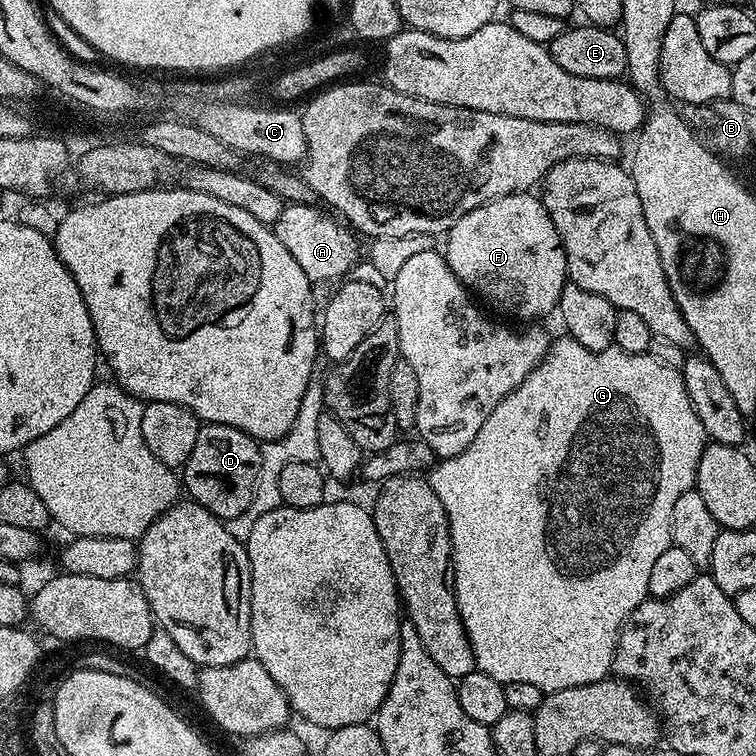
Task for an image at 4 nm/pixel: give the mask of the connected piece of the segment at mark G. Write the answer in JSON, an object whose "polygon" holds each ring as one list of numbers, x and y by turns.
{"polygon":[[567,334,561,335,561,337,561,340,553,339,551,343,549,343,548,355,545,356,544,361,525,378,522,382,522,386,518,386,510,394,506,394,506,398,502,398,502,402,498,402,498,406,494,406,490,418,486,418,486,422,482,422,482,430,478,430,478,434,474,434,474,442,470,442,470,446,466,446,466,450,462,450,462,454,441,459,426,476,428,485,432,487,434,494,438,494,438,498,442,502,442,506,448,515,450,538,452,539,450,583,456,594,458,614,462,618,464,629,470,638,470,646,474,650,477,669,486,674,490,674,490,678,494,678,494,682,498,682,499,684,505,685,512,682,530,682,531,685,538,686,544,694,557,692,558,690,566,690,570,686,586,686,587,684,593,684,594,682,605,679,605,677,612,672,612,663,614,662,614,654,616,653,616,643,620,637,620,629,624,627,624,623,628,620,628,615,631,614,643,600,649,599,648,587,650,586,650,569,654,567,654,562,657,558,662,555,662,550,673,547,670,518,674,514,674,502,678,502,678,498,682,498,682,494,686,494,695,489,698,462,702,458,702,450,705,444,709,443,709,438,704,433,702,422,698,422,698,414,694,414,694,406,690,402,690,394,686,394,686,382,684,381,684,377,677,369,675,372,670,365,663,364,658,357,652,356,653,354,649,354,648,352,626,354,626,350,622,350,615,346,602,350,601,352,595,352,586,346,582,346]]}

